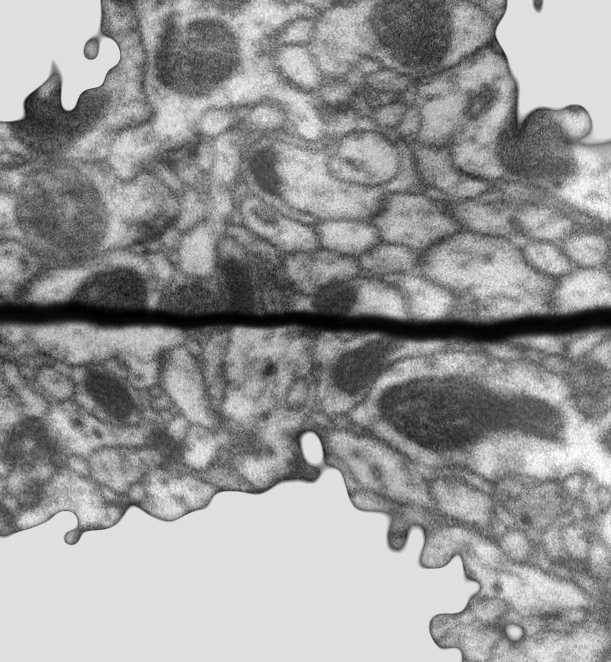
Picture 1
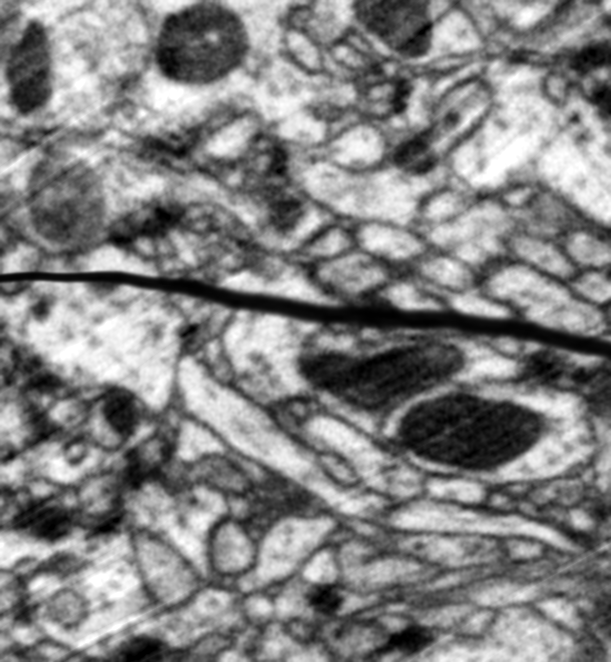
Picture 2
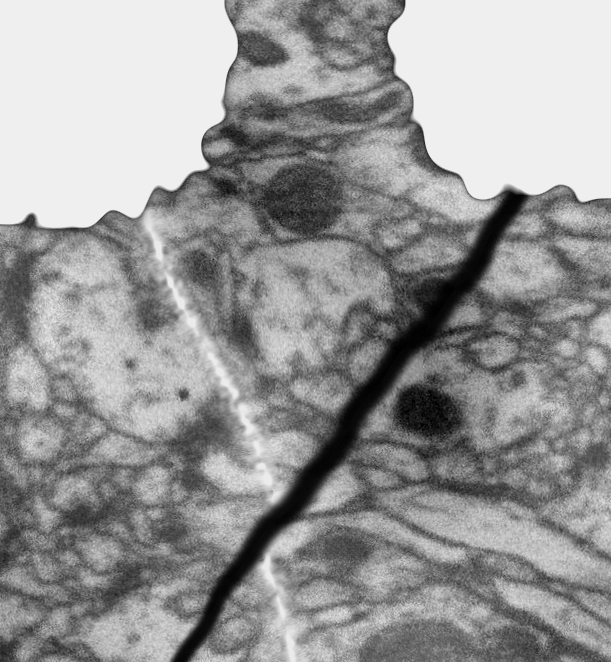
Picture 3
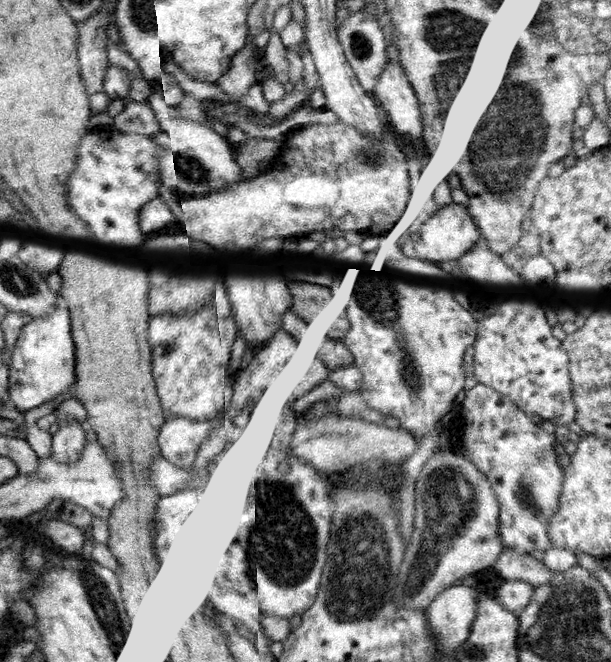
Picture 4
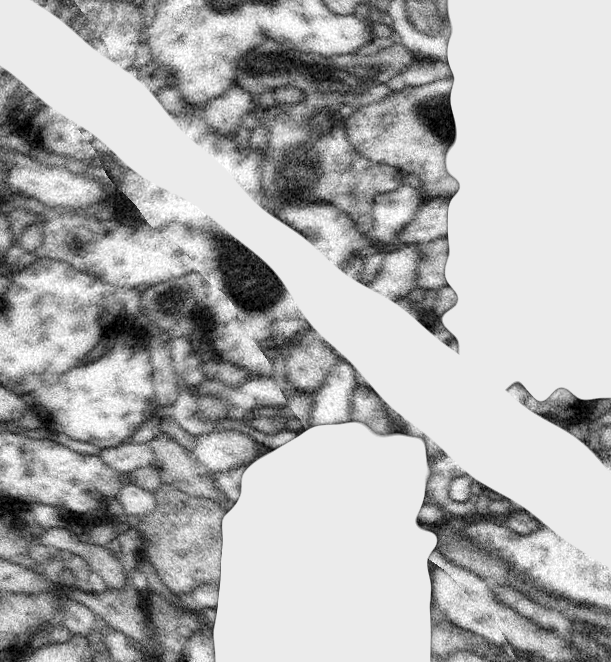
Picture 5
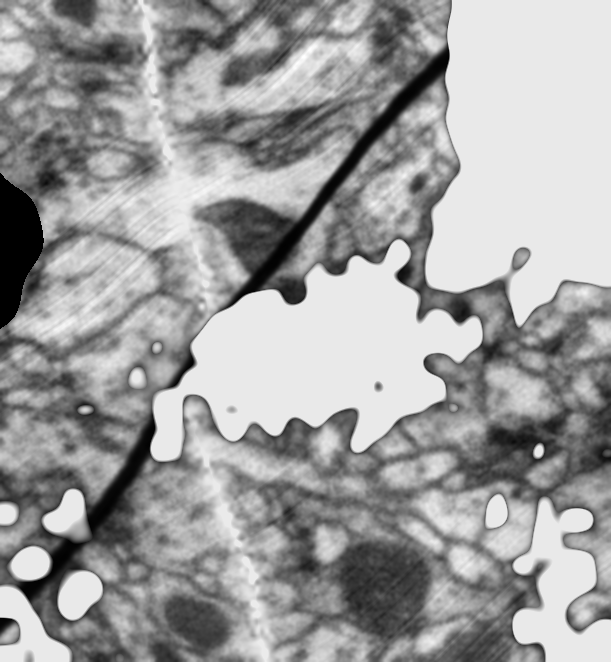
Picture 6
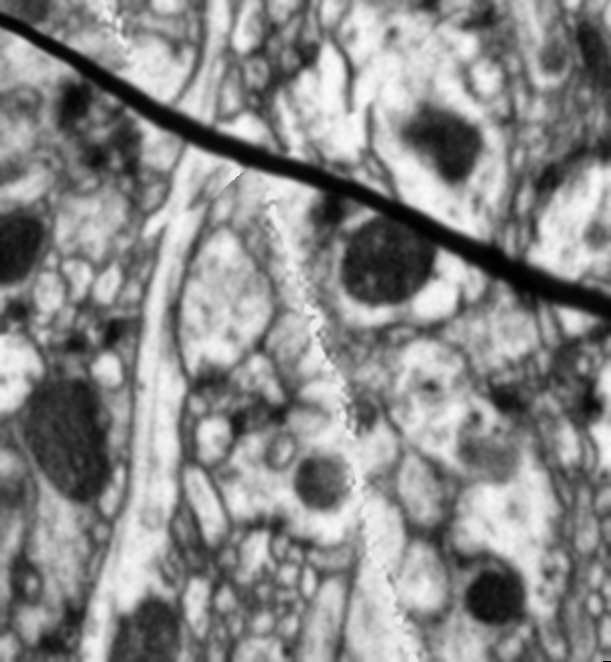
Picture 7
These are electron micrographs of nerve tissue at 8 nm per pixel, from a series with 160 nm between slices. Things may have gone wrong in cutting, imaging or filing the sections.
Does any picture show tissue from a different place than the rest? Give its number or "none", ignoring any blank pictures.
4

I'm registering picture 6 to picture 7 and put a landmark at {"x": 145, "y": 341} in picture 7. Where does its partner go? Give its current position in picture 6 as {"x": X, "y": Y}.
{"x": 308, "y": 496}

